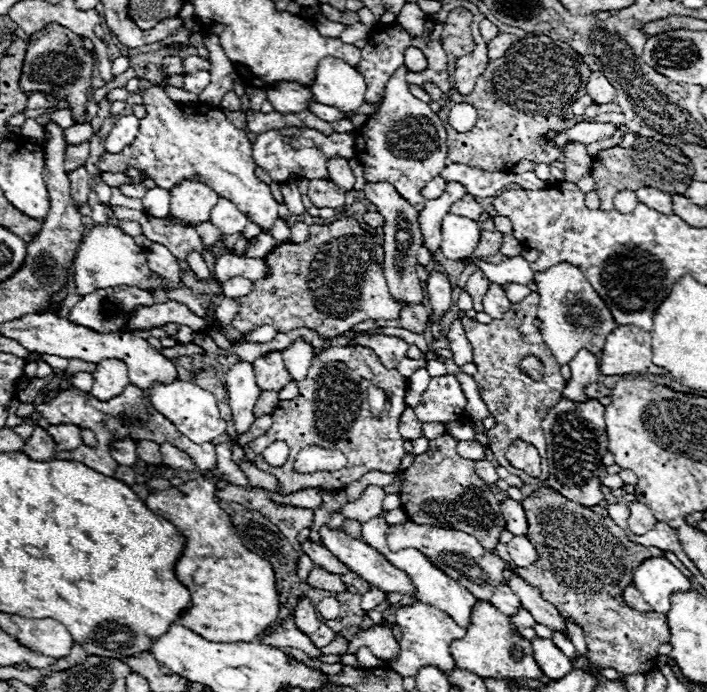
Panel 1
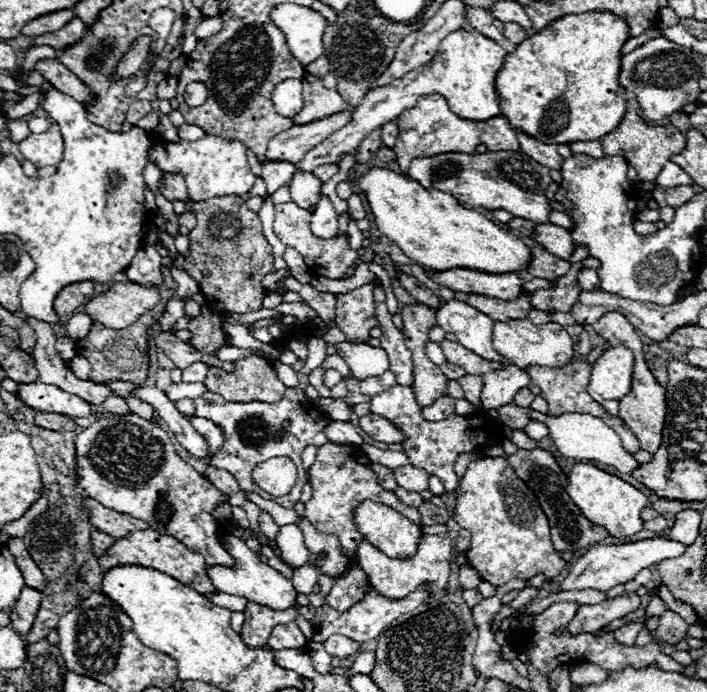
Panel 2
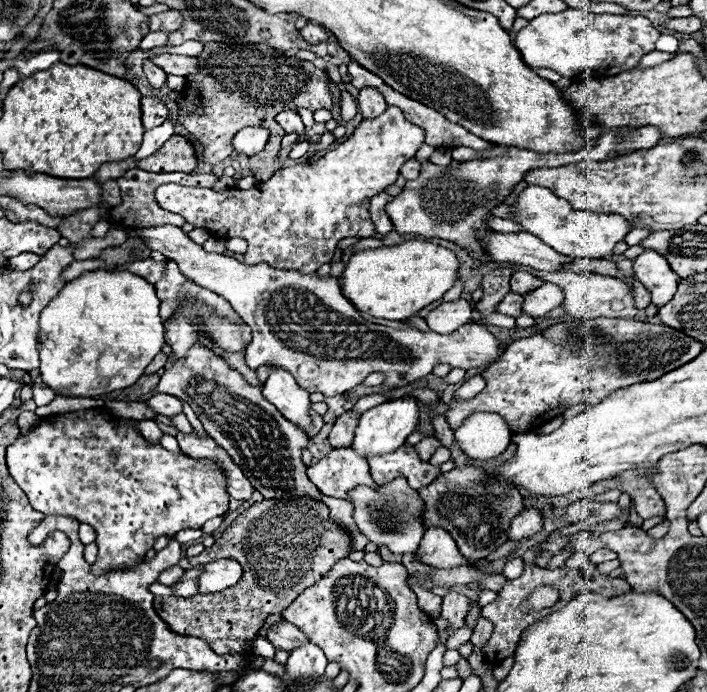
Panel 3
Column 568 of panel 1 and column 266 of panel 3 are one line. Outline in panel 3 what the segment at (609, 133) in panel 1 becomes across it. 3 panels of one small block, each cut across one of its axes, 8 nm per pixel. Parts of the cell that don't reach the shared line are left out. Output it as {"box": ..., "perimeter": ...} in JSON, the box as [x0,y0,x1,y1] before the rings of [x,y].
{"box":[232,126,270,156],"perimeter":[[[248,126],[248,128],[242,128],[234,140],[232,140],[232,146],[238,154],[246,154],[246,156],[252,156],[252,154],[258,154],[266,142],[268,142],[268,136],[270,132],[262,126]]]}

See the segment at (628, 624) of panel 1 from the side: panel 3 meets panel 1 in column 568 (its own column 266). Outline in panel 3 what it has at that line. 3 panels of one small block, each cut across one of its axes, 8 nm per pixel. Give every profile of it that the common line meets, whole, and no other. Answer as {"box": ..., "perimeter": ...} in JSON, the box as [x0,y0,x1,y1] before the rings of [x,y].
{"box":[154,500,350,654],"perimeter":[[[262,500],[258,504],[252,504],[246,512],[242,512],[214,542],[212,548],[204,548],[198,556],[190,558],[192,566],[206,564],[210,560],[238,560],[242,564],[244,574],[240,576],[238,584],[214,592],[214,594],[196,594],[192,598],[176,598],[176,596],[154,596],[154,610],[162,620],[166,620],[168,628],[172,632],[178,632],[180,636],[196,636],[210,644],[210,648],[216,654],[250,654],[254,636],[260,632],[264,620],[270,614],[280,614],[290,606],[300,592],[310,588],[322,578],[322,572],[328,572],[340,558],[346,558],[350,552],[350,538],[344,530],[332,524],[328,508],[322,502],[316,500]]]}

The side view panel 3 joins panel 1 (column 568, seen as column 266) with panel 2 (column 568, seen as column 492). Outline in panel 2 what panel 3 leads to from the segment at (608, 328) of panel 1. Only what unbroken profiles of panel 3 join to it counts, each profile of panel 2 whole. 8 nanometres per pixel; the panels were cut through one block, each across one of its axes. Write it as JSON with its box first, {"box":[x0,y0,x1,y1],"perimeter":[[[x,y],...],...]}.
{"box":[492,320,574,368],"perimeter":[[[508,320],[508,322],[496,322],[494,324],[494,336],[492,344],[496,352],[502,352],[510,362],[514,362],[518,368],[526,366],[564,366],[574,358],[574,348],[572,348],[572,338],[560,324],[542,324],[536,326],[530,320]]]}

